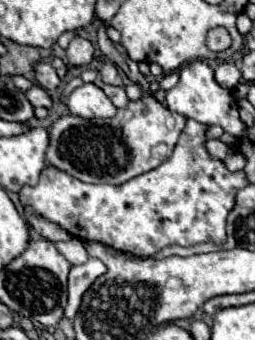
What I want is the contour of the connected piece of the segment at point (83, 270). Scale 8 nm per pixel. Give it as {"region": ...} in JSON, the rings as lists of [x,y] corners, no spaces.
{"region":[[[89,259],[83,265],[77,265],[69,273],[69,303],[65,307],[65,317],[73,319],[75,313],[79,311],[83,293],[97,281],[107,271],[107,267],[99,259]]]}

